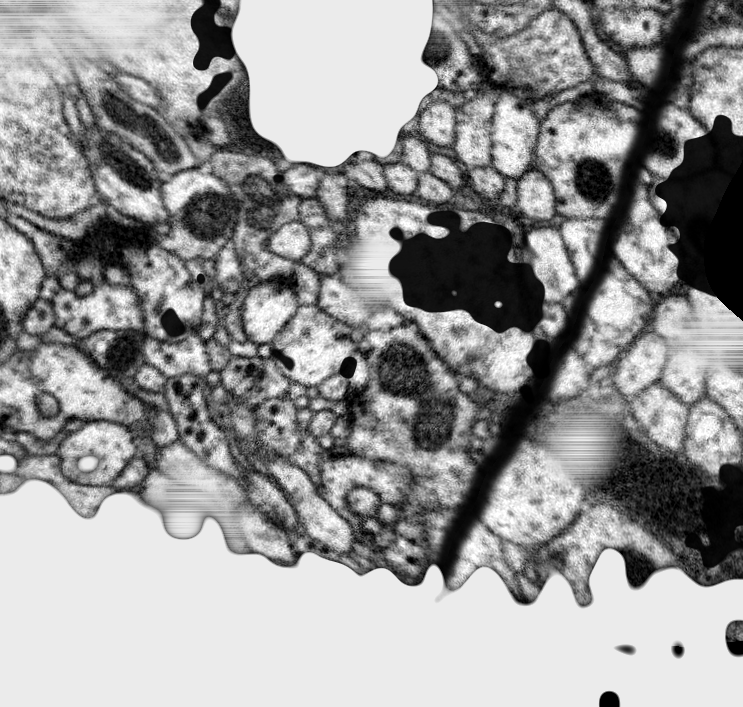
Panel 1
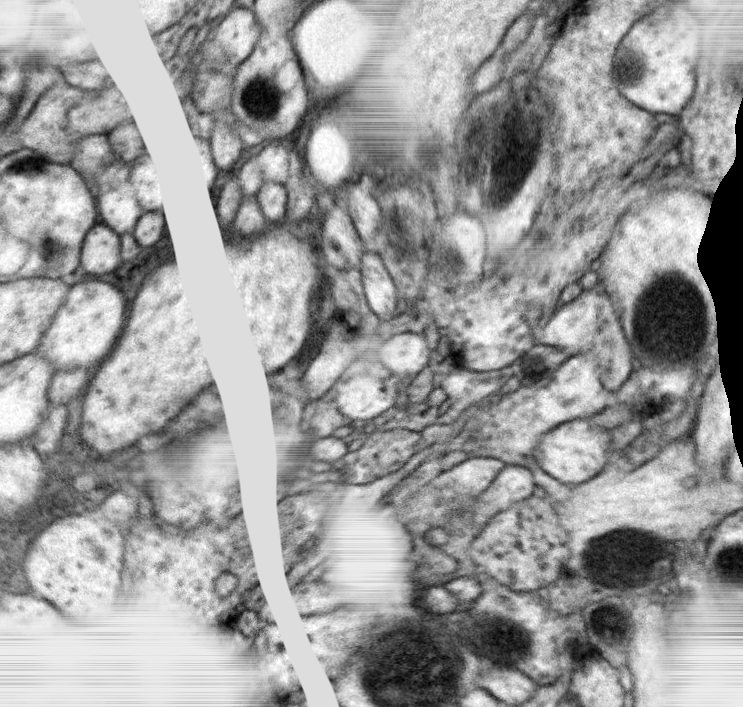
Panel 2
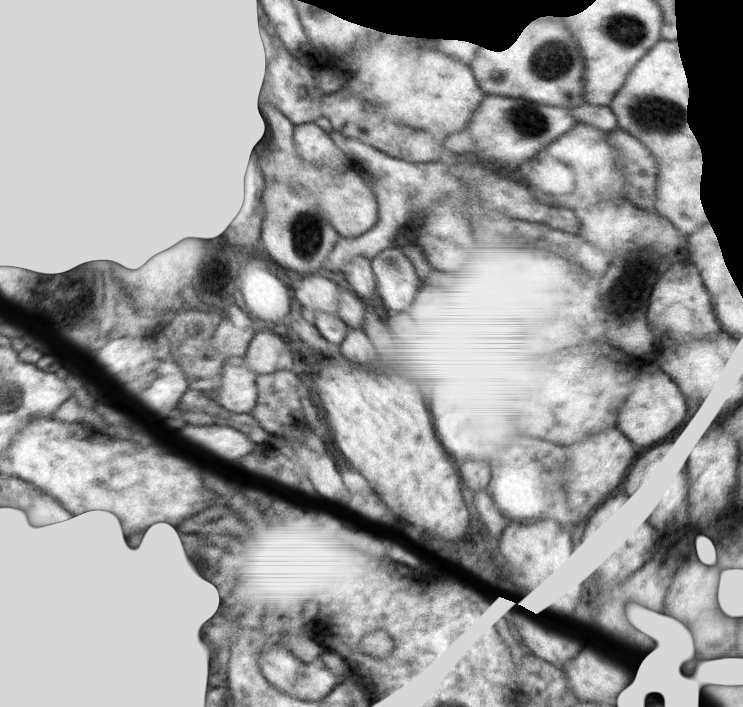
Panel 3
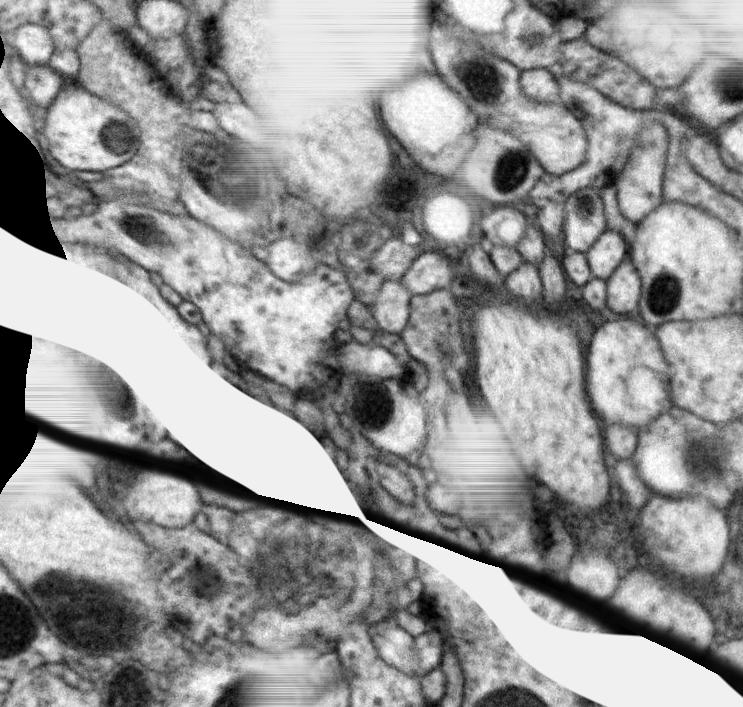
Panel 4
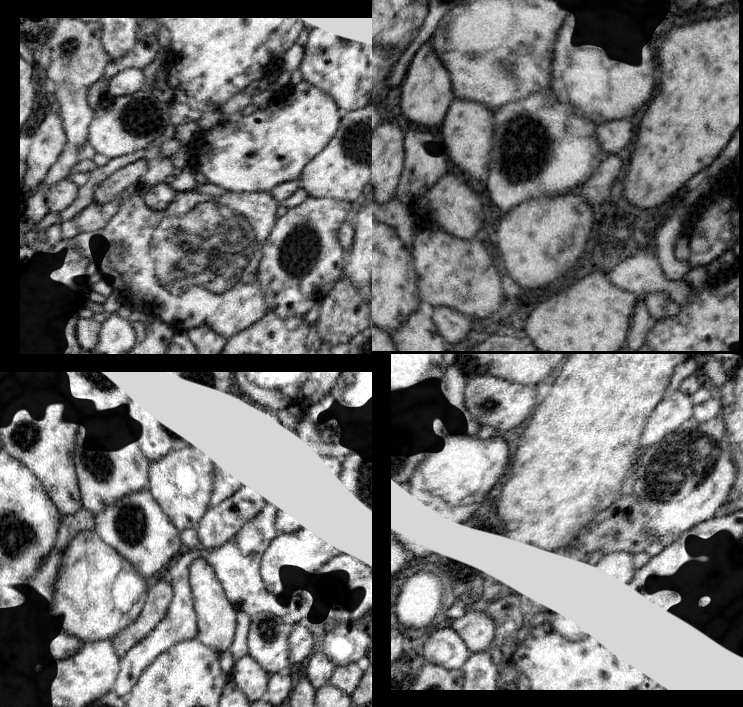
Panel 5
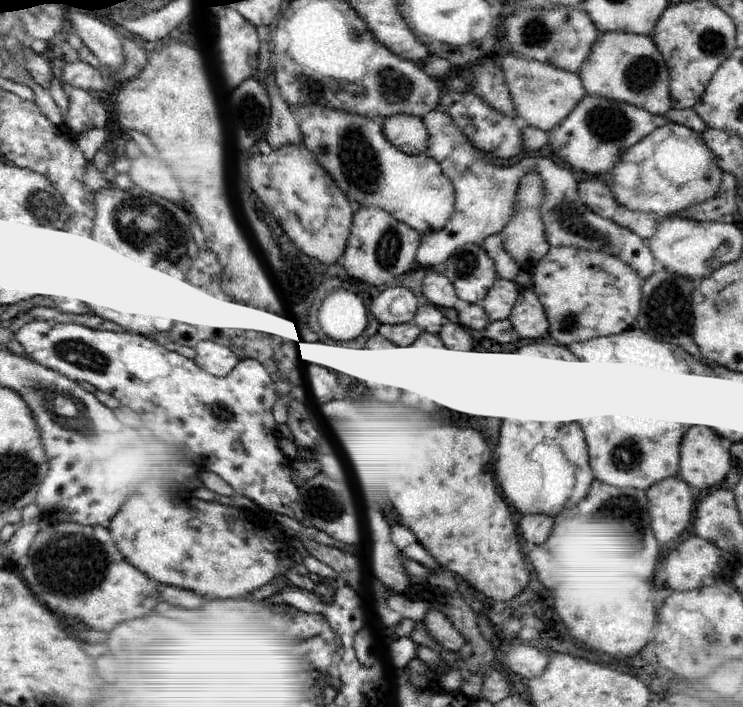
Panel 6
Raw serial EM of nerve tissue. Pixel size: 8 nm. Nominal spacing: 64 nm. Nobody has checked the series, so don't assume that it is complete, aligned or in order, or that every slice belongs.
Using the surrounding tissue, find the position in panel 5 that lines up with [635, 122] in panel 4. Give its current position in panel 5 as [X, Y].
[214, 561]

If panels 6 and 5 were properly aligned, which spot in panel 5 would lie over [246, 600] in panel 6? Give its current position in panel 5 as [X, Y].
[239, 195]

